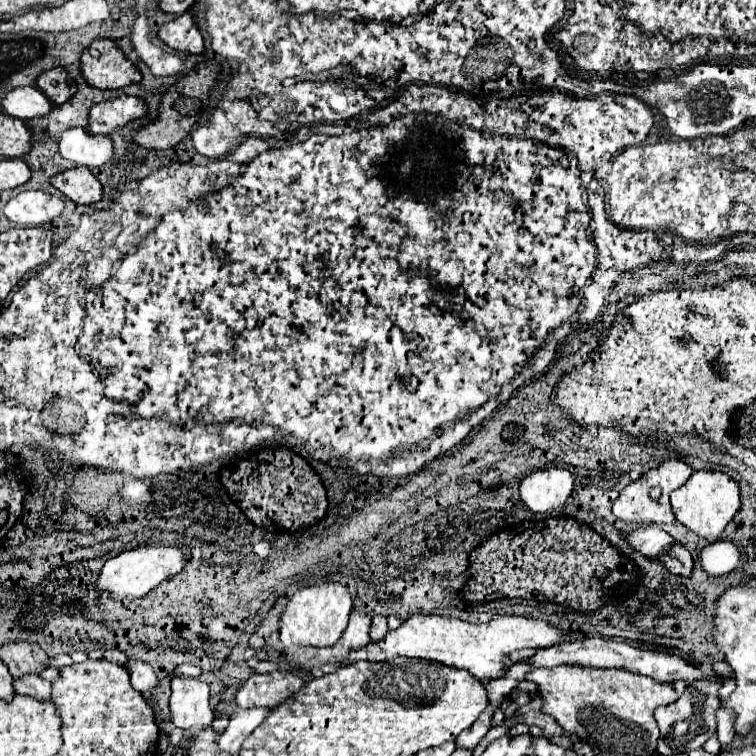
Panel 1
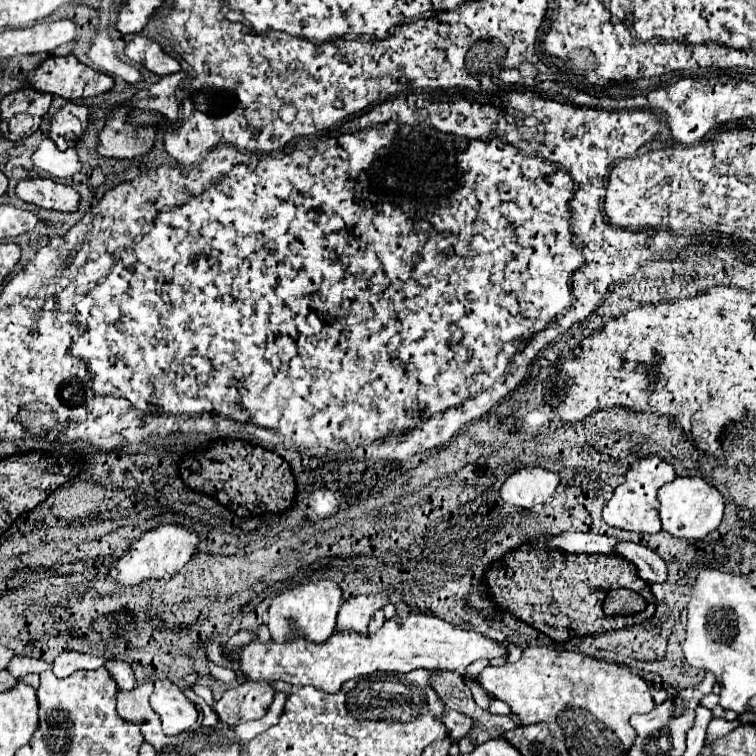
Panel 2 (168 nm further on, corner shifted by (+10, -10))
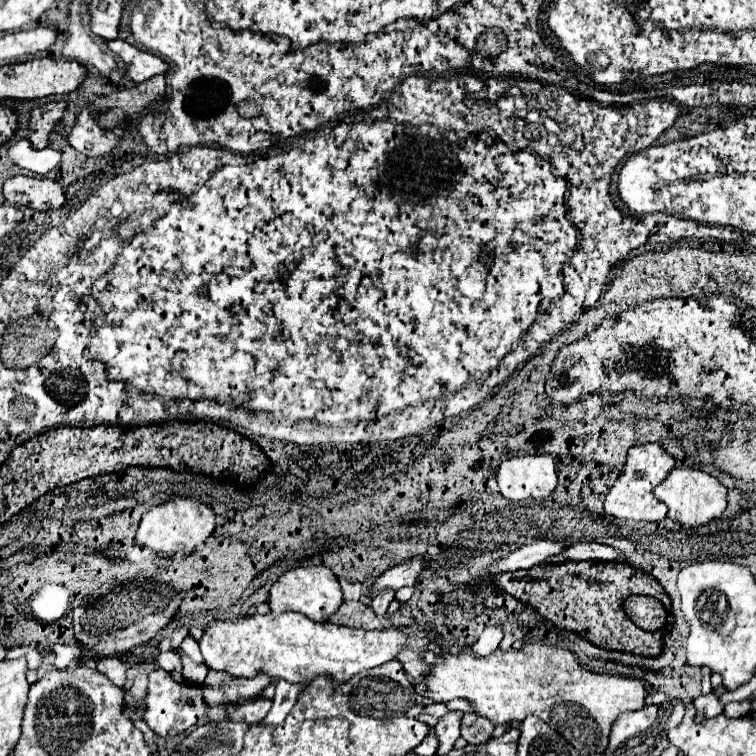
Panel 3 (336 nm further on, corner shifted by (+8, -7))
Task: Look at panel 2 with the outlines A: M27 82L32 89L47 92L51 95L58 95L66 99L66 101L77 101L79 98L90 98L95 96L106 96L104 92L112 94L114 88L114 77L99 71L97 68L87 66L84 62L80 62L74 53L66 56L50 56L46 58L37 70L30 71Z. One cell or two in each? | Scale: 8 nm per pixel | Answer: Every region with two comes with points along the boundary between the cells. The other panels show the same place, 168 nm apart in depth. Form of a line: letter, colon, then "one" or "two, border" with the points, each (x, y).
A: one

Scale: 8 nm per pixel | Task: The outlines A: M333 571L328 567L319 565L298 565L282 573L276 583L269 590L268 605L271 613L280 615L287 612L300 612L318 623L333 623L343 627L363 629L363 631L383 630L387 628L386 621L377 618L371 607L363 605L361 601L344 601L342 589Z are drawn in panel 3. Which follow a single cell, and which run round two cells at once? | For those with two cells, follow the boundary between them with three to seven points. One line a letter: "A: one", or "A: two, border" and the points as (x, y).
A: two, border (342, 603), (327, 619), (328, 621)

